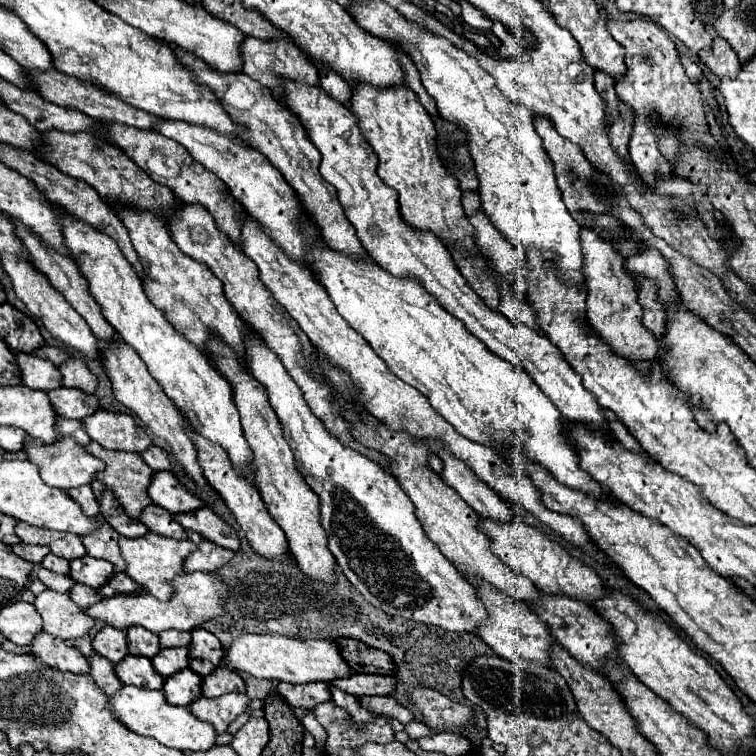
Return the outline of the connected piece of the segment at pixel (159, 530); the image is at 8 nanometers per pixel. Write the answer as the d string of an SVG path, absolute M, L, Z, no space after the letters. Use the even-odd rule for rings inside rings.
M149 506L143 510L143 514L139 516L139 520L155 534L161 534L161 536L169 536L169 538L175 538L175 540L185 540L187 538L187 532L185 528L161 506Z

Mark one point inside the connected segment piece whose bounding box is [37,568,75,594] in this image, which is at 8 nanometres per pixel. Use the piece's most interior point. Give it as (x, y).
(60, 582)

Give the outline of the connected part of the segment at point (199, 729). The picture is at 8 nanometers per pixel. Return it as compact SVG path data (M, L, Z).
M123 686L111 700L109 700L119 716L119 720L133 730L135 734L141 736L149 736L155 738L157 742L169 746L169 748L177 748L177 750L209 750L213 748L217 742L217 734L213 732L213 726L207 722L197 720L189 708L183 706L171 706L165 700L165 694L161 690L145 690L145 688L137 688L137 686Z

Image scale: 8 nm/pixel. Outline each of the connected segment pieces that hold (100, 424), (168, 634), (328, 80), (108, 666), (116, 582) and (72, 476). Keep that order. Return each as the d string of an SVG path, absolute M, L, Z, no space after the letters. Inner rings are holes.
M101 410L85 420L87 434L91 440L99 442L109 450L125 450L125 452L143 452L153 446L151 436L135 422L131 414Z
M163 630L159 634L161 648L175 648L175 646L189 646L191 632L179 632L179 630Z
M321 70L321 72L319 72L319 78L321 78L321 88L323 88L331 98L335 98L337 102L347 102L347 100L351 98L351 88L349 88L349 84L347 84L341 76L337 76L335 72L331 72L331 70Z
M93 656L93 658L89 658L89 662L91 662L91 678L95 680L95 684L107 694L107 696L111 696L113 692L117 692L117 688L121 688L123 684L117 680L117 674L113 672L113 662L109 662L107 658L103 658L103 656Z
M117 572L97 592L105 598L111 598L117 594L141 594L141 592L145 592L145 588L141 588L137 582L133 582L125 572Z
M27 436L25 450L27 450L29 460L39 468L43 482L49 486L55 486L55 488L63 488L63 490L91 484L95 480L95 476L105 470L105 464L99 458L91 456L83 446L73 442L73 438L65 438L65 436L55 440L53 444L41 444L39 440L33 440L31 436Z

